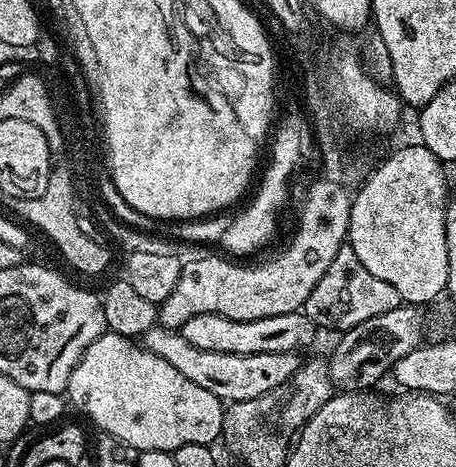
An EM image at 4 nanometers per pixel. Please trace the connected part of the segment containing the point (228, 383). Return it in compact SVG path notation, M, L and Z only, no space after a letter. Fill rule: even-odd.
M155 327L142 338L145 349L170 362L178 374L183 374L194 382L194 386L202 386L202 390L210 390L228 404L246 402L250 398L259 398L261 394L270 394L277 386L282 386L302 366L302 360L296 352L271 352L270 354L226 354L202 350L194 346L179 331ZM299 357L299 358L298 358Z

